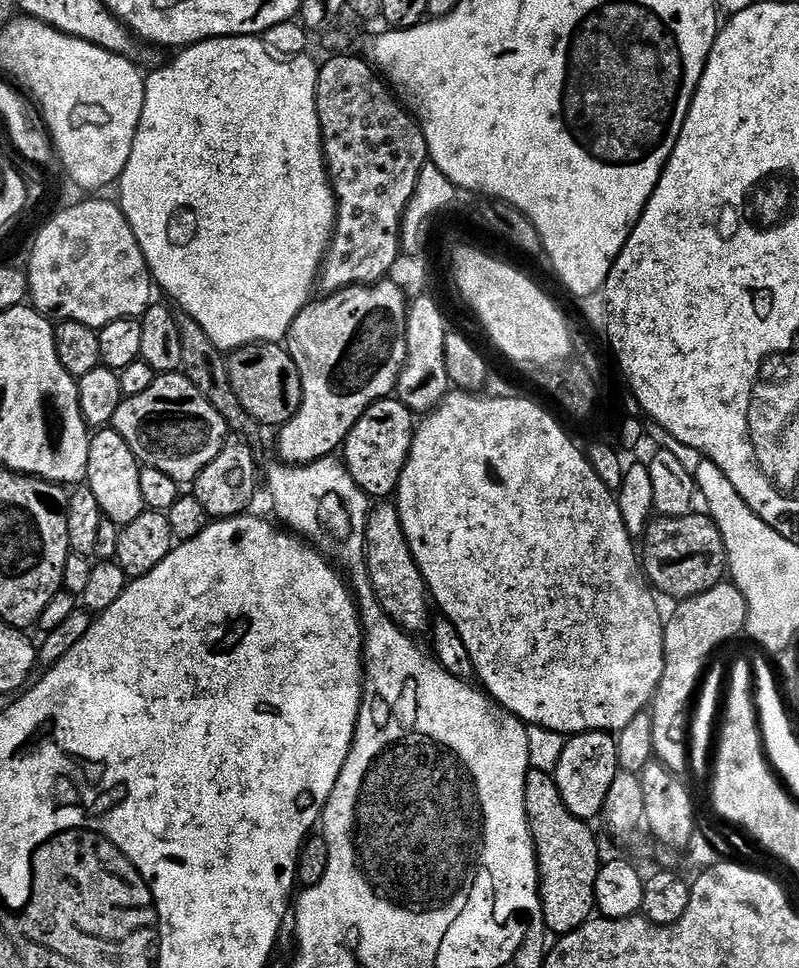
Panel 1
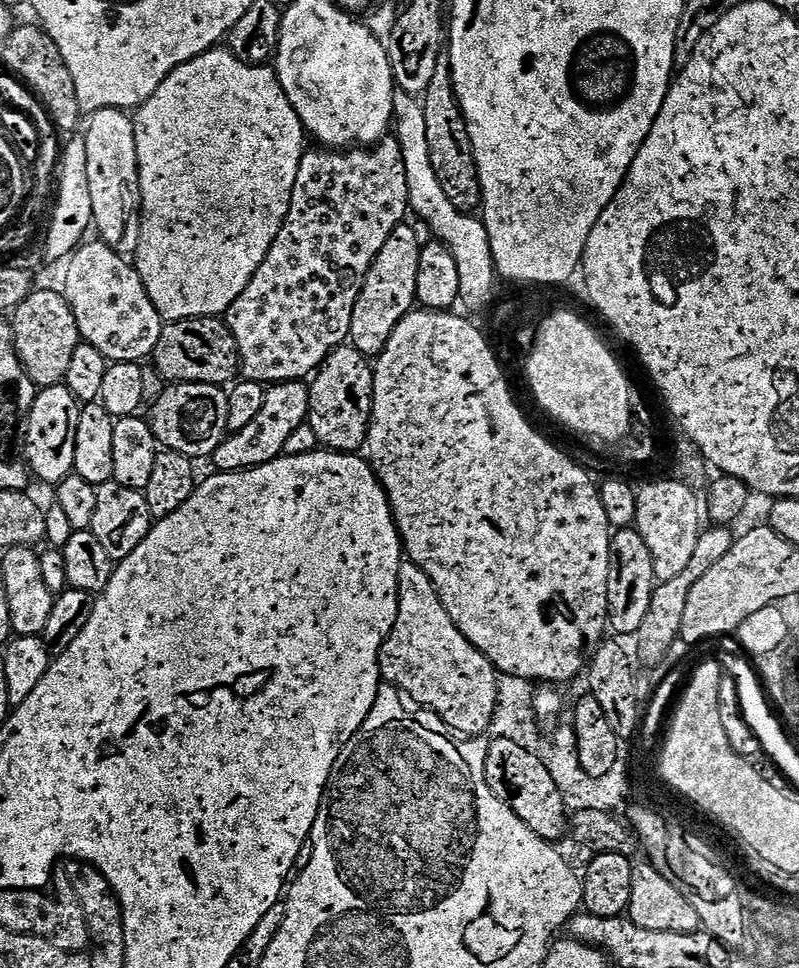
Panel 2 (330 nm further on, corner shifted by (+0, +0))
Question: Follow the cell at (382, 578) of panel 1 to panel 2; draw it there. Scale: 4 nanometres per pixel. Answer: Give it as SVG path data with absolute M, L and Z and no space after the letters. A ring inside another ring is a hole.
M401 563L398 576L400 602L398 618L380 651L380 675L389 684L396 685L413 705L437 712L454 731L465 738L480 738L497 719L498 673L494 665L470 643L450 618L434 582L417 565Z

